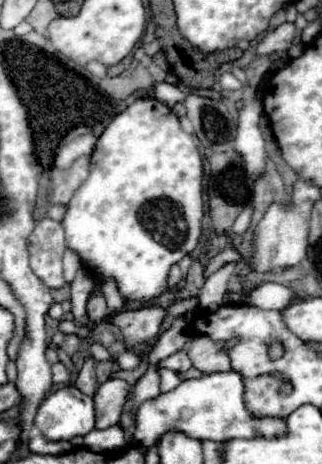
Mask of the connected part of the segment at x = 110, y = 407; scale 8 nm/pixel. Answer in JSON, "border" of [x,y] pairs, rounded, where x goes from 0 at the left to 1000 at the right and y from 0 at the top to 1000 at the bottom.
{"border":[[[339,815],[295,845],[295,884],[301,884],[301,918],[339,922],[376,905],[382,875],[407,845],[407,828],[376,815]]]}

